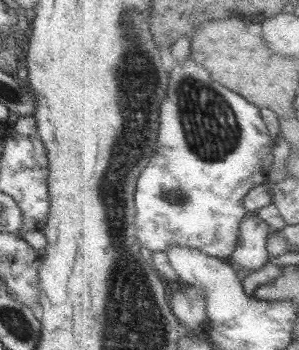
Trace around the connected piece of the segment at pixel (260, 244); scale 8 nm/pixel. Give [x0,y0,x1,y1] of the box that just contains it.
[230,211,269,270]

